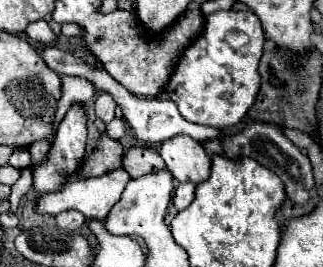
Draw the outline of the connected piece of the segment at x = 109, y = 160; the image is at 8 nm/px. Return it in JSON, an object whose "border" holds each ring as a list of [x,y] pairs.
{"border":[[[97,118],[94,124],[100,133],[99,145],[97,145],[97,151],[93,155],[89,155],[89,159],[81,165],[83,177],[99,177],[111,169],[117,169],[117,167],[121,167],[121,159],[123,159],[121,143],[107,139],[105,124],[100,119]]]}

